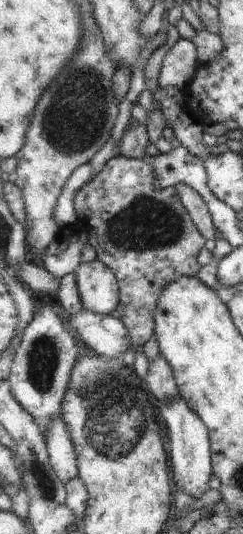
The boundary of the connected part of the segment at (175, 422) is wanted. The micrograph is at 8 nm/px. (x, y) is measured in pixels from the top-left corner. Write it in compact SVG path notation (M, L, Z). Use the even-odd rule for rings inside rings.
M181 396L171 401L158 401L162 421L165 423L166 435L169 435L170 455L173 463L173 479L179 489L197 499L209 490L209 479L214 474L212 464L212 439L204 419L193 411Z

